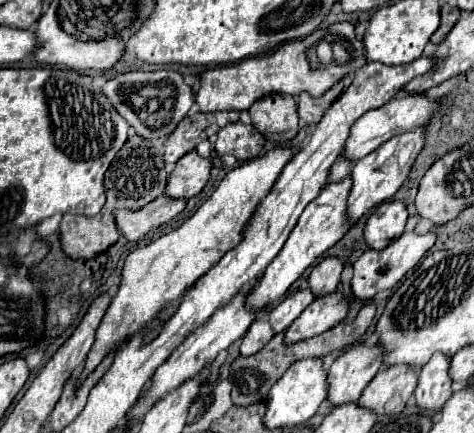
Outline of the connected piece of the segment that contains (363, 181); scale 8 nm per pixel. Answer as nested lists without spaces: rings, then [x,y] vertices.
[[[426,124],[418,126],[416,130],[390,138],[380,148],[376,148],[374,152],[370,152],[368,156],[364,156],[362,160],[354,164],[354,172],[352,172],[354,186],[352,186],[350,202],[348,202],[348,218],[352,222],[358,222],[370,208],[378,206],[384,200],[390,200],[398,192],[398,188],[404,184],[404,180],[408,178],[412,170],[416,156],[424,148],[424,138],[426,138]]]

